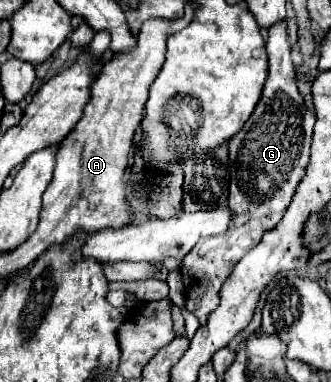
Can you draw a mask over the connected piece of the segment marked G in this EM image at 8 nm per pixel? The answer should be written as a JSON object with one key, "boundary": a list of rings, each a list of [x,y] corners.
{"boundary":[[[277,23],[277,27],[269,29],[269,75],[263,85],[263,95],[245,127],[229,139],[229,207],[233,211],[229,229],[225,231],[225,235],[201,239],[181,261],[185,307],[199,319],[201,325],[217,307],[219,289],[229,277],[235,263],[241,259],[241,255],[245,255],[261,241],[265,231],[273,229],[279,223],[307,171],[315,115],[305,109],[303,97],[297,91],[291,47],[287,43],[285,27],[287,23]]]}

